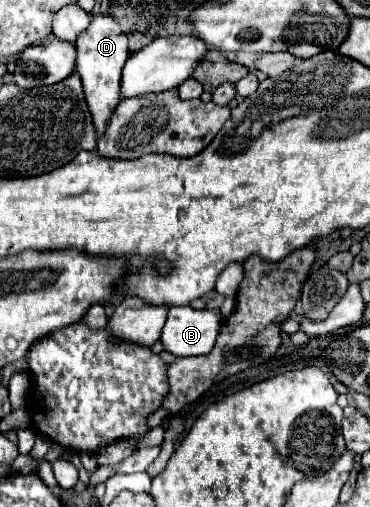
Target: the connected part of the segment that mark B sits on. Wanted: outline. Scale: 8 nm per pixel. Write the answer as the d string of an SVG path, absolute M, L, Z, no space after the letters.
M171 306L161 342L165 344L165 350L175 356L203 356L209 354L215 346L217 334L221 330L221 318L211 310L195 310L191 306Z

